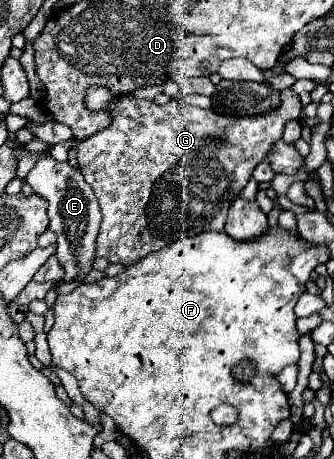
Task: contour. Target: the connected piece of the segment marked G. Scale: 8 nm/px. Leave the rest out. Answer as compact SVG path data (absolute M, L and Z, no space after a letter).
M102 86L88 90L86 104L90 110L110 110L112 114L108 128L76 146L84 180L94 190L102 210L96 256L124 266L140 262L144 256L162 250L182 236L194 236L206 230L224 230L230 202L246 186L254 166L258 166L270 152L272 144L282 138L286 122L296 120L302 108L300 98L292 90L284 90L282 106L278 106L274 114L262 114L262 118L226 118L214 110L180 104L176 100L160 106L152 100L112 96Z

